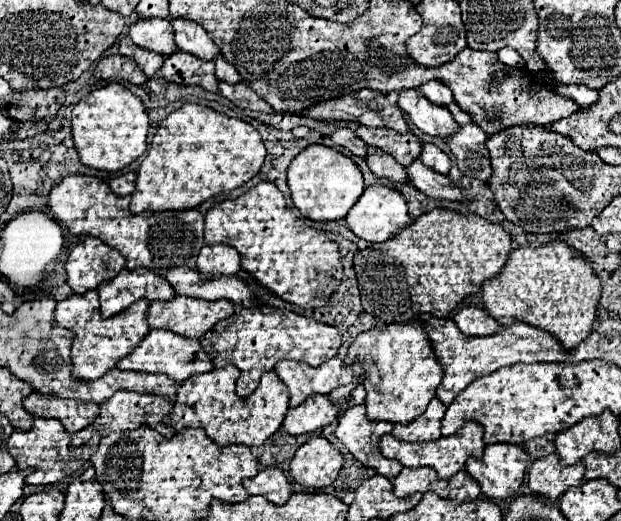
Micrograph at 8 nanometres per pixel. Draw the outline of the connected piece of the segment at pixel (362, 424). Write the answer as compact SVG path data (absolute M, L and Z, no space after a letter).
M354 406L338 418L336 438L342 442L350 454L368 468L374 468L386 478L396 478L402 470L402 464L388 460L378 450L378 440L392 430L390 422L372 422L366 418L364 406Z

